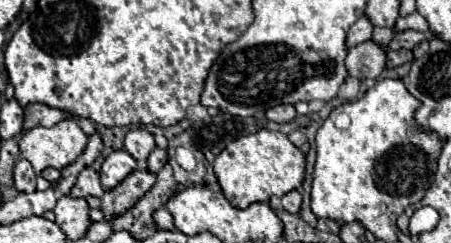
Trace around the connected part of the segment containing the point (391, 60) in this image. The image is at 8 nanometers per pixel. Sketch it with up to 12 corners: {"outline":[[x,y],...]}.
{"outline":[[412,50],[388,52],[388,68],[412,60]]}

